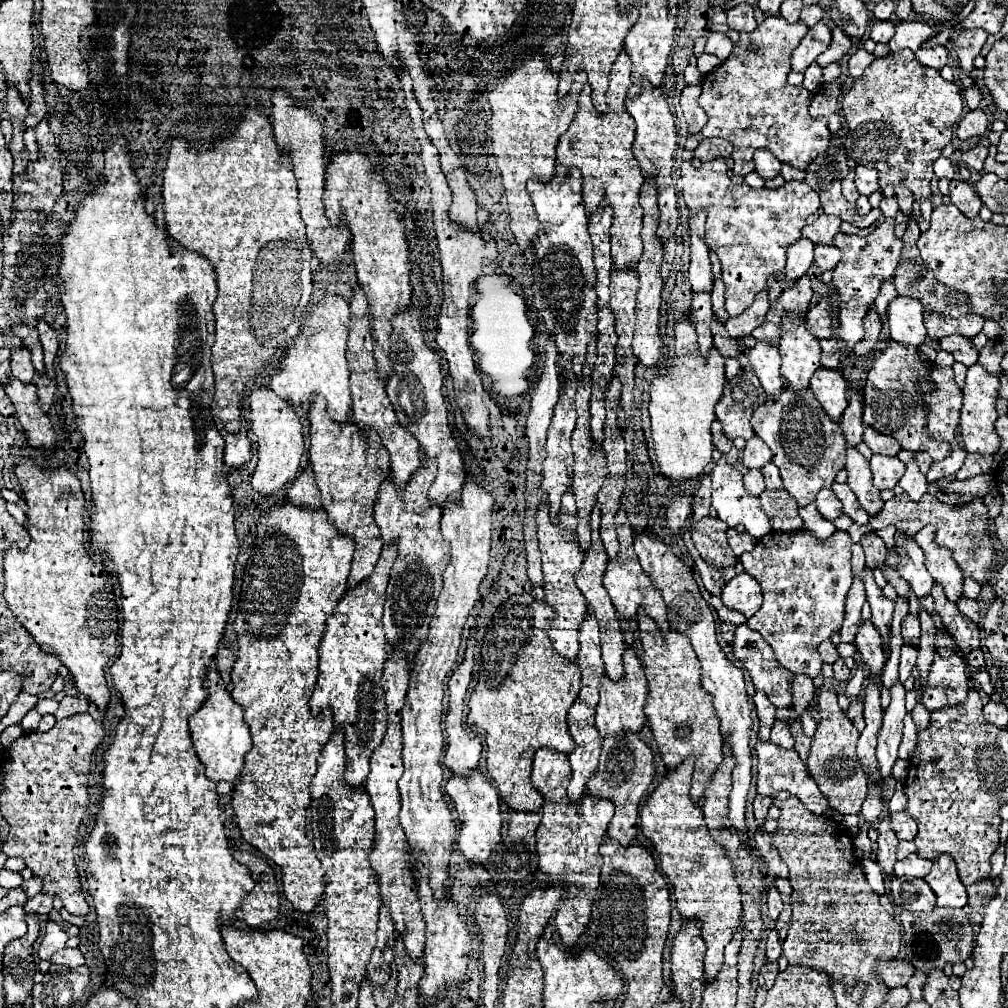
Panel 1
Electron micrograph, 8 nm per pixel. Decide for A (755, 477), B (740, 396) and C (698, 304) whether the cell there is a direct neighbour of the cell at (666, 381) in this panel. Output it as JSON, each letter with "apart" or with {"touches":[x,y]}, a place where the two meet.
{"A":"apart","B":{"touches":[720,399]},"C":{"touches":[697,338]}}

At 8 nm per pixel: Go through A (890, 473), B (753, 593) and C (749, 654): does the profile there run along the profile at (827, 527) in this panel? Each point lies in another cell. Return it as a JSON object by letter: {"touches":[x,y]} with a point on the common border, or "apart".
{"A":"apart","B":"apart","C":"apart"}

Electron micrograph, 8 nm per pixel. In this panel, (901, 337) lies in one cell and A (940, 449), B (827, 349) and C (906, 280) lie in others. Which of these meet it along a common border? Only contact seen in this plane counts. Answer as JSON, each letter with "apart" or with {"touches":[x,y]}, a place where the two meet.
{"A":{"touches":[903,344]},"B":"apart","C":{"touches":[922,311]}}

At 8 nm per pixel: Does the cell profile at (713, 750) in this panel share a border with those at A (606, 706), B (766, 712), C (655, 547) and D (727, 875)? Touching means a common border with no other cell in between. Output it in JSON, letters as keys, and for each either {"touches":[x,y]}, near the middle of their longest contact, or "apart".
{"A":{"touches":[646,688]},"B":"apart","C":{"touches":[700,677]},"D":{"touches":[691,776]}}

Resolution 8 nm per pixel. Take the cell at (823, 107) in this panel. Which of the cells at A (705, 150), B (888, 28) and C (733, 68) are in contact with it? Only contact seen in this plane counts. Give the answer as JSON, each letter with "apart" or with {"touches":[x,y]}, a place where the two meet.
{"A":"apart","B":"apart","C":{"touches":[819,116]}}

